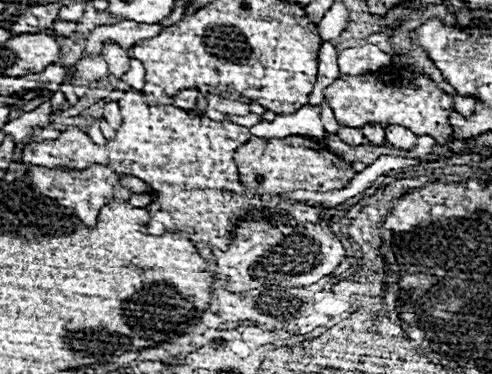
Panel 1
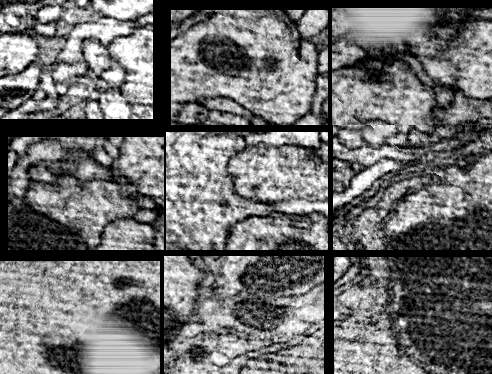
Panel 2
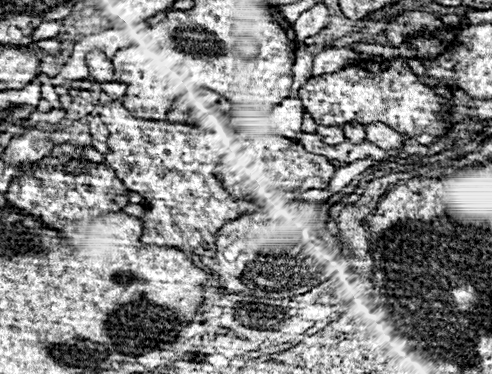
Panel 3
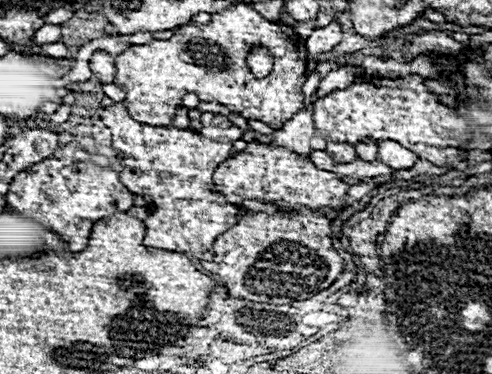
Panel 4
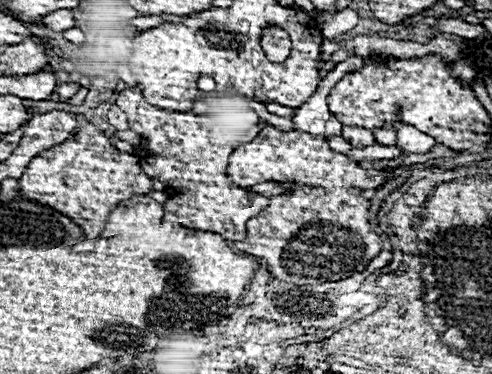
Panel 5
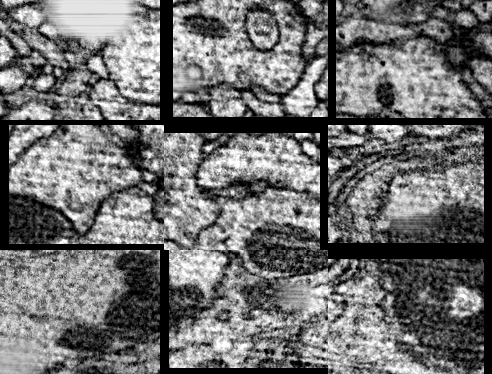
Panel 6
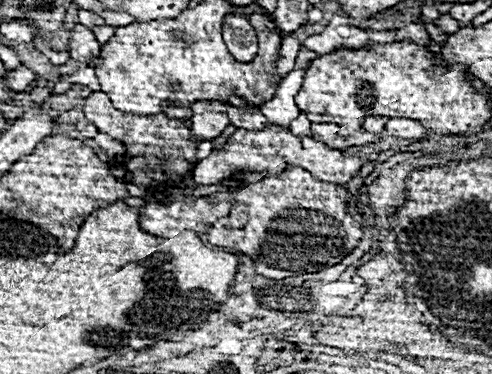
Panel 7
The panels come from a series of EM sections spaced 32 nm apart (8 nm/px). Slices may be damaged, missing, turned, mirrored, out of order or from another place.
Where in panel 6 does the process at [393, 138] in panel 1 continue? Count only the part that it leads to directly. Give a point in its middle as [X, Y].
[388, 131]

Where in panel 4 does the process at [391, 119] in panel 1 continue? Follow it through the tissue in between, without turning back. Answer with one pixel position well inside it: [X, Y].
[401, 108]

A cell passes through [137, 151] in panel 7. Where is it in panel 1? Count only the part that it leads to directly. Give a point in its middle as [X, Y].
[196, 188]

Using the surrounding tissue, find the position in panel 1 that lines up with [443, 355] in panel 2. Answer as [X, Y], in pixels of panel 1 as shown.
[456, 347]

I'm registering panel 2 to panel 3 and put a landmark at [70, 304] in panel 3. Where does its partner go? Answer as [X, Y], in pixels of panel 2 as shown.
[72, 307]

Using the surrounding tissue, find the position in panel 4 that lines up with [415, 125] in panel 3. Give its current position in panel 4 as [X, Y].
[426, 144]

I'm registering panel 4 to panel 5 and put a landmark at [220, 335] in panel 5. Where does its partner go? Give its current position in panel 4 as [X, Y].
[186, 354]

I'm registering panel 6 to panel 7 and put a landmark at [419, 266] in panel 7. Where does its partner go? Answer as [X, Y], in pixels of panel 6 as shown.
[401, 285]

